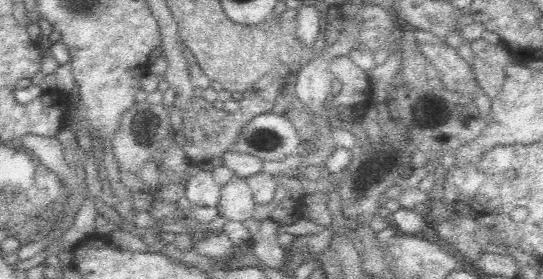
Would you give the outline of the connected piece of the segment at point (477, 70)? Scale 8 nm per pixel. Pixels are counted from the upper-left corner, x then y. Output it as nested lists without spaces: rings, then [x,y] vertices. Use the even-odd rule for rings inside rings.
[[[483,38],[470,43],[473,52],[473,73],[477,78],[480,92],[494,98],[500,92],[505,79],[506,67],[513,54],[501,43],[491,44]]]

